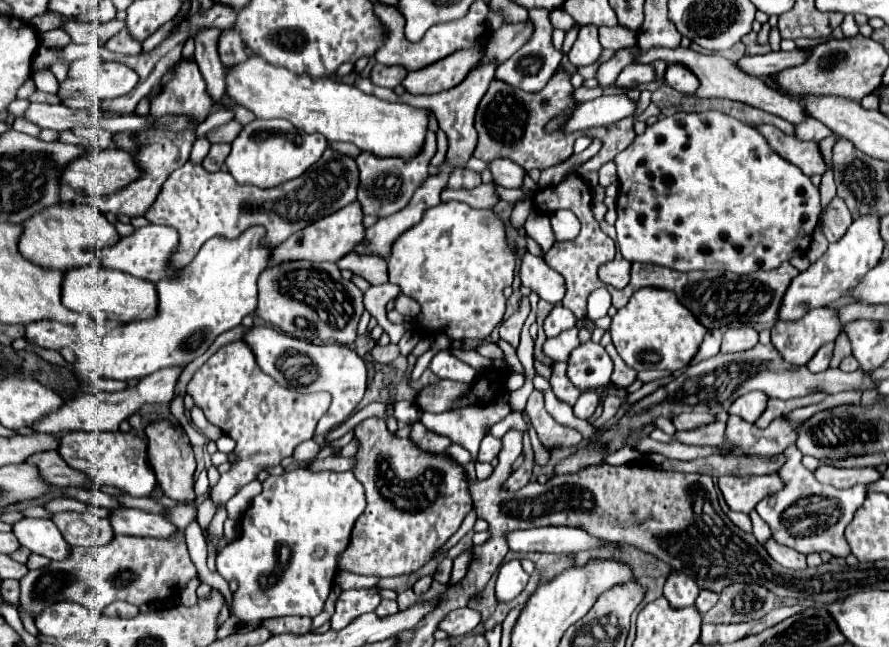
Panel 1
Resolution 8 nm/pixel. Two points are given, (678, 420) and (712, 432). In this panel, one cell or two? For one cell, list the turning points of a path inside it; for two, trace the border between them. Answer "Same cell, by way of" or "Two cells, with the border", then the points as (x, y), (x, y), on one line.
Two cells, with the border (676, 430), (682, 431), (696, 429), (701, 425), (706, 425), (707, 423), (712, 423), (716, 420)

